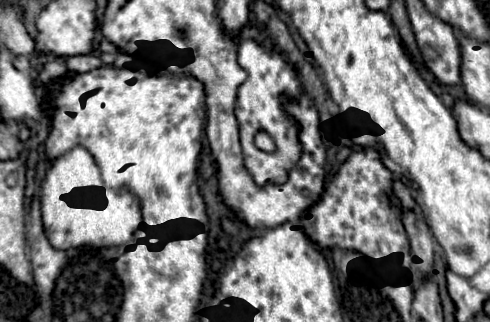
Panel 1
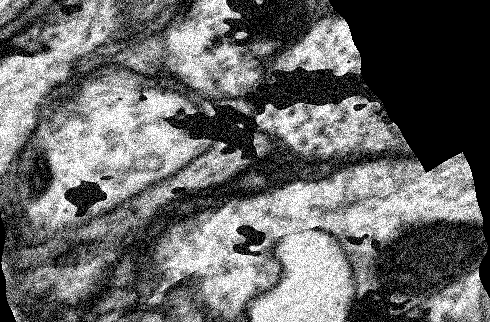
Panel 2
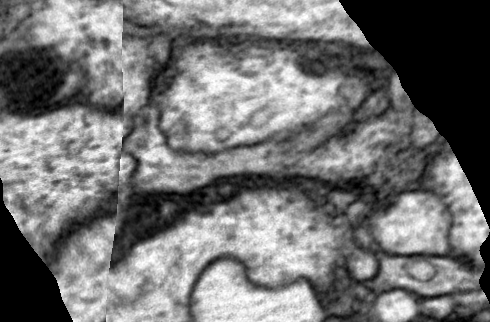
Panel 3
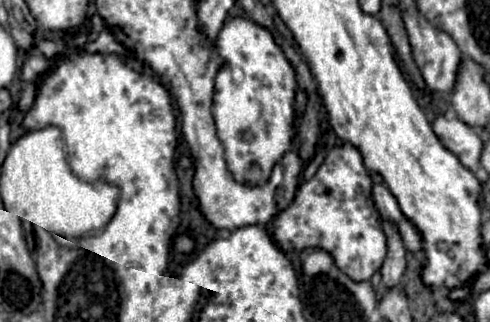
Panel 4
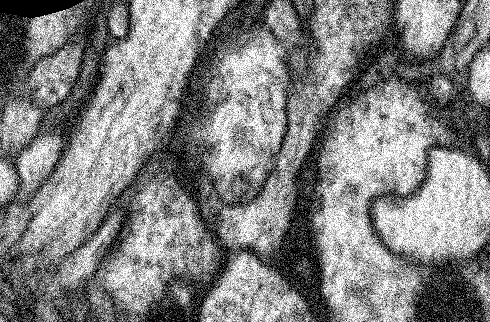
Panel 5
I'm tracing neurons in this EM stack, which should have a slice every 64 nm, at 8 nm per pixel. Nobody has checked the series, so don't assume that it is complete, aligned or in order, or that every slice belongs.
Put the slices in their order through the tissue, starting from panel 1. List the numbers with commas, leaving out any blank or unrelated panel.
1, 4, 5, 3, 2

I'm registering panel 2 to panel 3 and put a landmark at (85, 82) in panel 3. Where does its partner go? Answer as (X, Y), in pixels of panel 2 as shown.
(248, 58)

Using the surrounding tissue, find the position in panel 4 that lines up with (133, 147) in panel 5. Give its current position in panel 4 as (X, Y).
(369, 133)

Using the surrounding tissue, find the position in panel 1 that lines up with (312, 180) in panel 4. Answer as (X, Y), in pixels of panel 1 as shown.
(337, 182)

